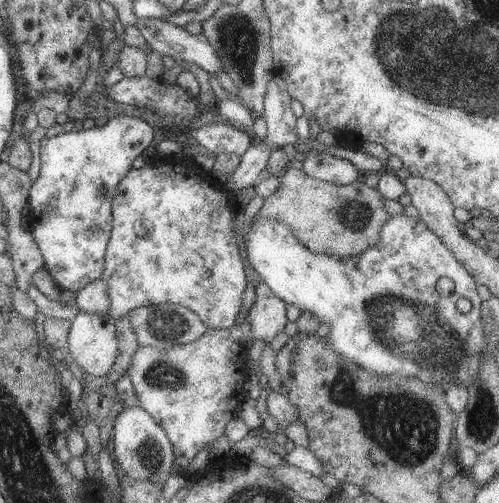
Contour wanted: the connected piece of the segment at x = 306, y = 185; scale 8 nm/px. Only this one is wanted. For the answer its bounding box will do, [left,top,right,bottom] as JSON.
[255,168,391,260]

